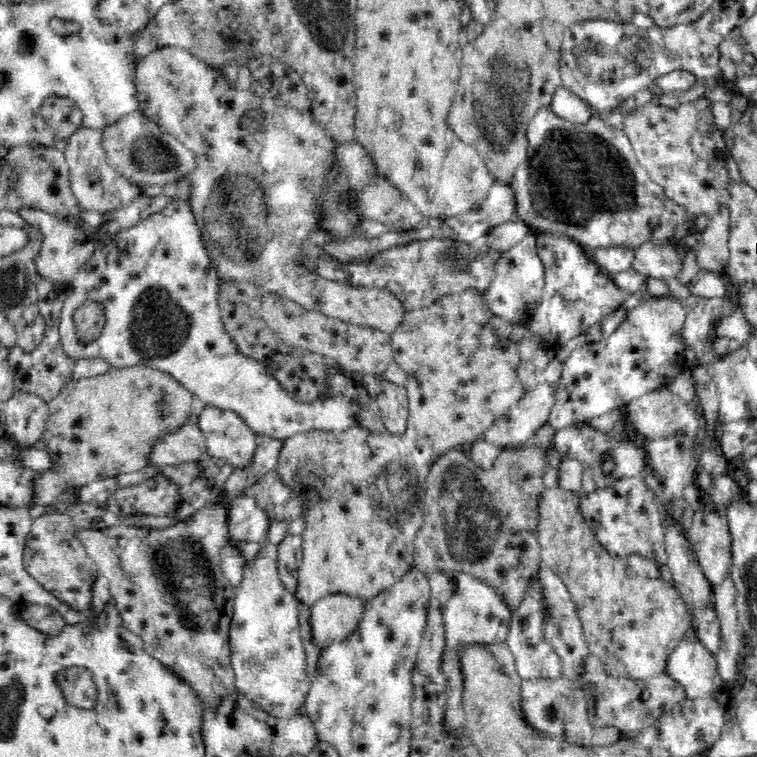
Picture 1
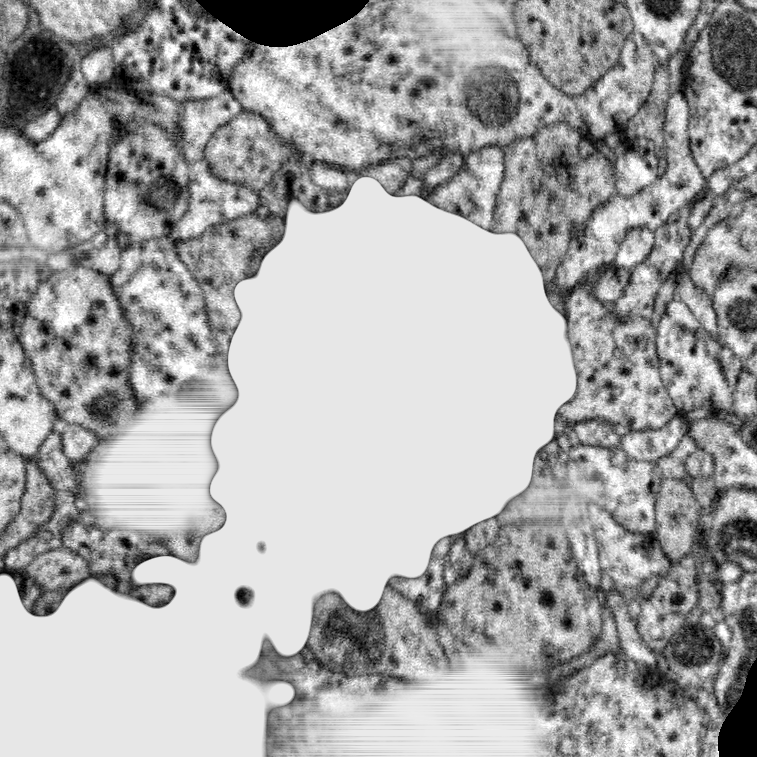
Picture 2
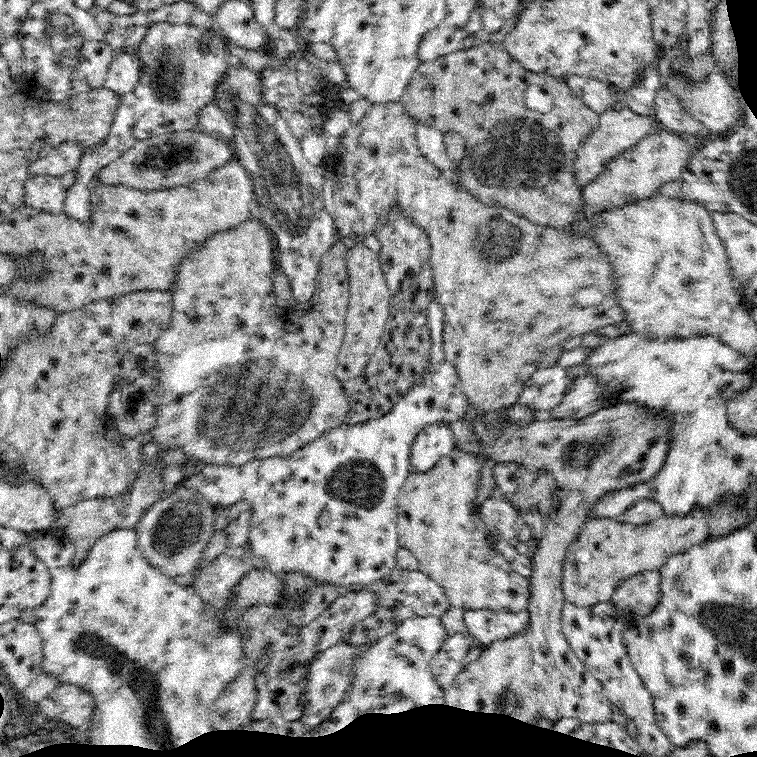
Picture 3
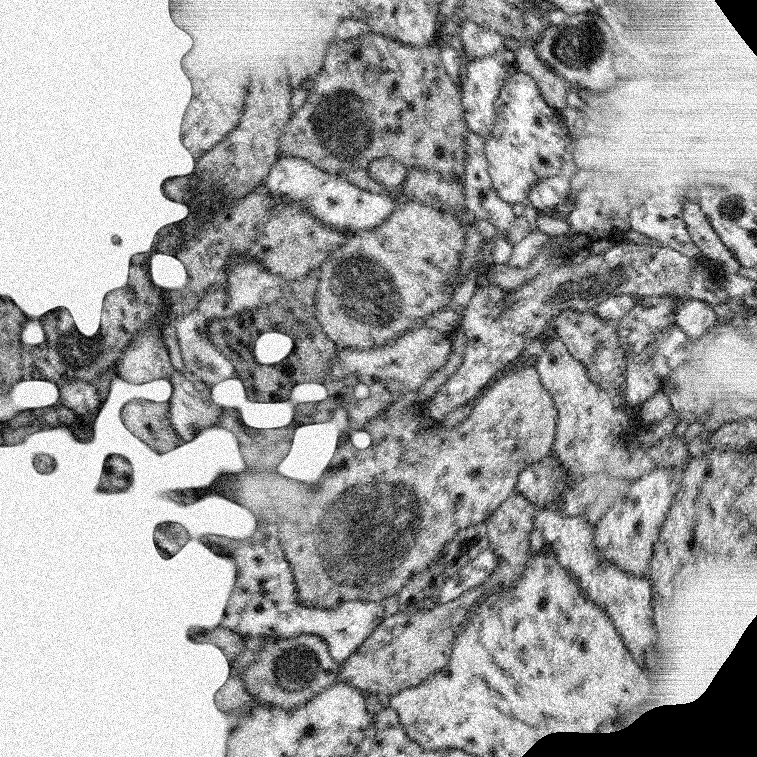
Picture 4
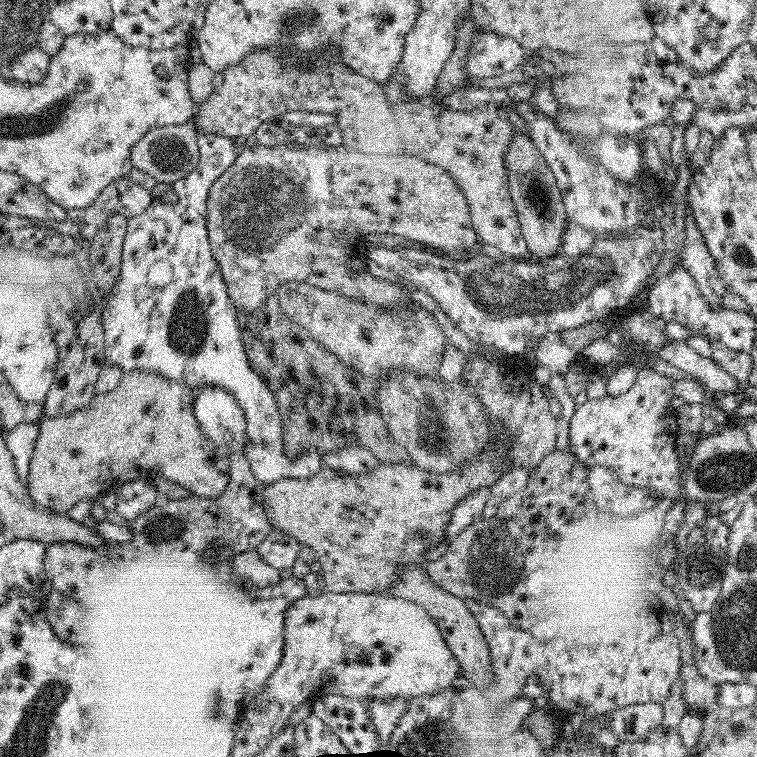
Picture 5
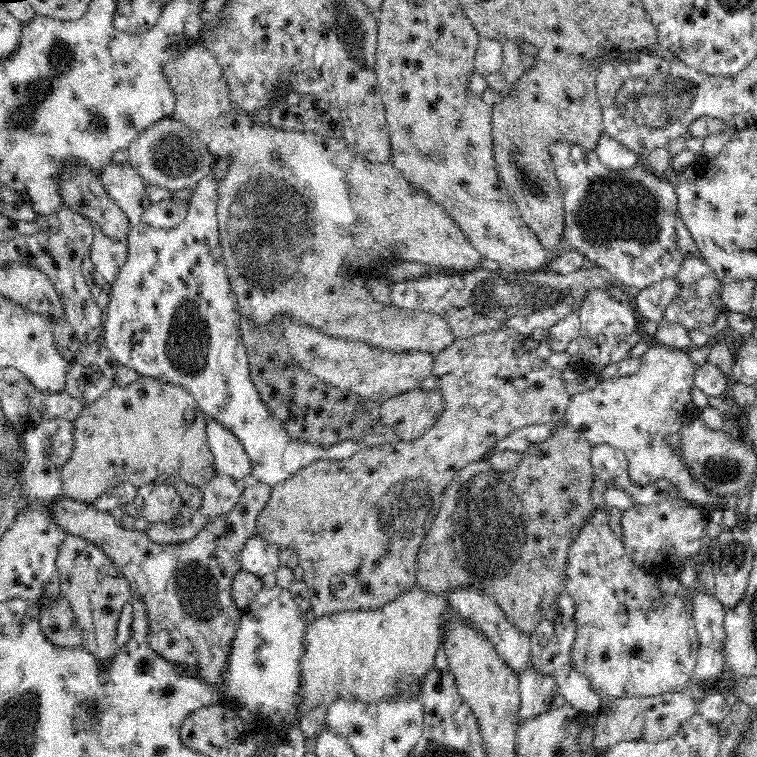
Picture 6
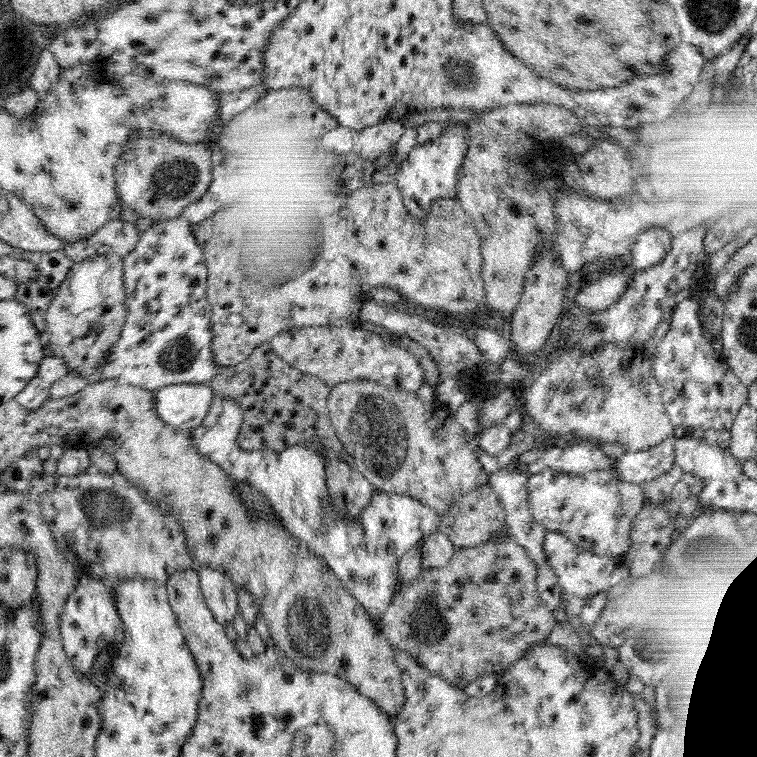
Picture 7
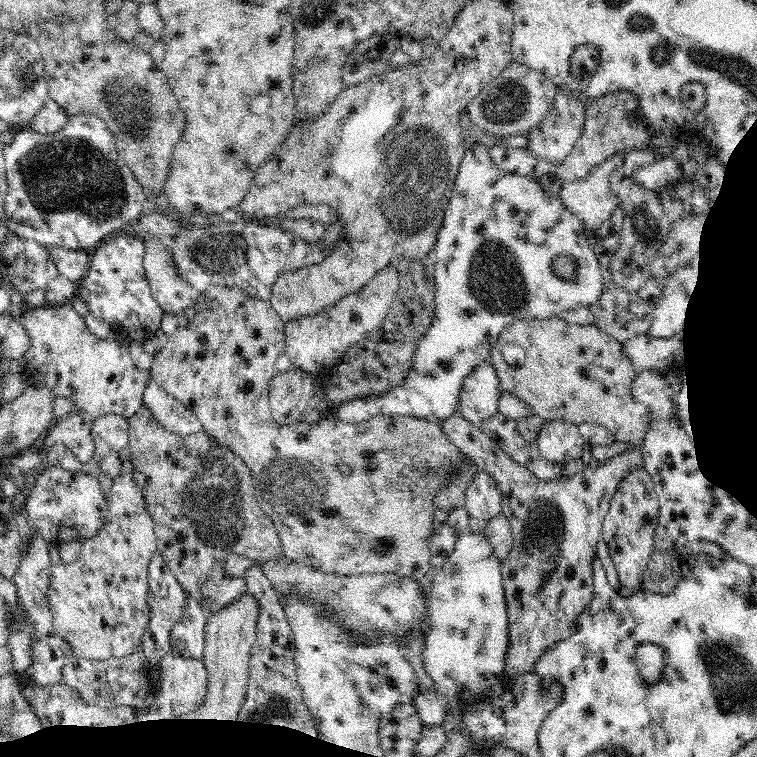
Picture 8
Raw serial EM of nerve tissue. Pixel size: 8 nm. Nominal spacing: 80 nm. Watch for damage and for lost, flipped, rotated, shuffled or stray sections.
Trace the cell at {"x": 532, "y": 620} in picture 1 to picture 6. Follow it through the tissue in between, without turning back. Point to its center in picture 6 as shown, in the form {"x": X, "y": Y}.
{"x": 540, "y": 694}

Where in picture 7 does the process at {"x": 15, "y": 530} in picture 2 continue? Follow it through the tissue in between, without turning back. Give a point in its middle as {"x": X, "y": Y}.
{"x": 310, "y": 614}

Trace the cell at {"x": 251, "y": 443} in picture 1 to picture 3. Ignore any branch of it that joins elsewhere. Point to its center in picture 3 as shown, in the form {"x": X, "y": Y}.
{"x": 434, "y": 441}

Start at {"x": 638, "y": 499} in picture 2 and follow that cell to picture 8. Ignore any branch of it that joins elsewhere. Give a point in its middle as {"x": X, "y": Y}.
{"x": 99, "y": 376}

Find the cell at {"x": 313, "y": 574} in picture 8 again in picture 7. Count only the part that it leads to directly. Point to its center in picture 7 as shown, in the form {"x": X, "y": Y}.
{"x": 227, "y": 756}

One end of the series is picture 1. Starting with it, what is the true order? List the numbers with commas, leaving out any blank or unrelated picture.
1, 8, 6, 3, 5, 4, 7, 2

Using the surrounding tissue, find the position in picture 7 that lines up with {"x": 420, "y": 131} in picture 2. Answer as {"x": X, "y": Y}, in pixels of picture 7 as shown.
{"x": 402, "y": 107}

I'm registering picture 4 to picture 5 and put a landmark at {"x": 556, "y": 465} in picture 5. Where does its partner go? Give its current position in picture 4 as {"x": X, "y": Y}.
{"x": 458, "y": 174}

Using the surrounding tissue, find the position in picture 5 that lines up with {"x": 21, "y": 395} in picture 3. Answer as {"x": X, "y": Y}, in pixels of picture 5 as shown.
{"x": 312, "y": 31}

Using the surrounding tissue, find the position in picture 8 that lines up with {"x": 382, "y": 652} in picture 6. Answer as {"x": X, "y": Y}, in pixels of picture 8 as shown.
{"x": 337, "y": 610}

